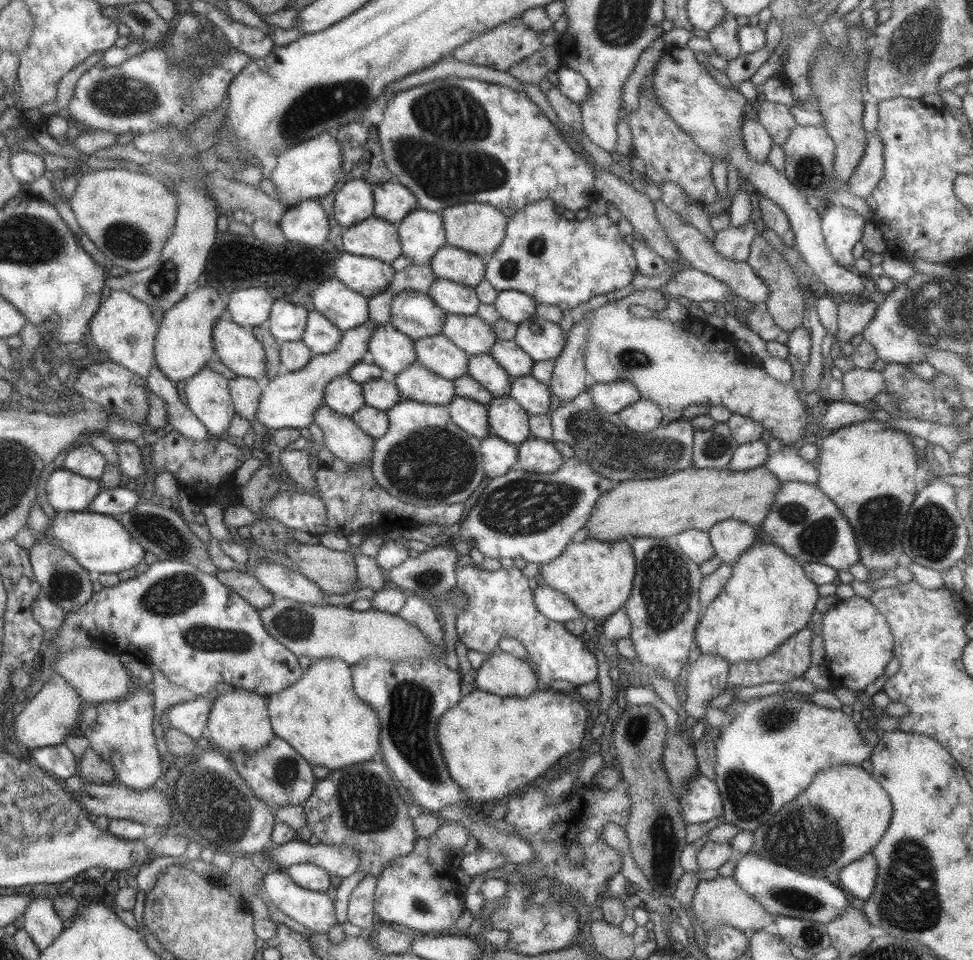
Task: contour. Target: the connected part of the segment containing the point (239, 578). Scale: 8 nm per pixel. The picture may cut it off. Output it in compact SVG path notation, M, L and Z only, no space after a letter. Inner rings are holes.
M215 570L215 578L225 586L236 592L243 600L246 600L253 608L262 609L272 603L275 596L272 595L253 575L237 570Z

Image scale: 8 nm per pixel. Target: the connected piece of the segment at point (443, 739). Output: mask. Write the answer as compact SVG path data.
M537 686L527 698L503 698L475 689L460 699L441 714L436 739L449 779L457 784L468 802L477 807L485 802L497 804L517 794L519 786L535 780L537 774L543 774L549 768L549 764L559 760L569 750L578 748L586 729L586 718L589 713L594 713L587 712L590 710L586 704L572 692L557 691L547 686Z

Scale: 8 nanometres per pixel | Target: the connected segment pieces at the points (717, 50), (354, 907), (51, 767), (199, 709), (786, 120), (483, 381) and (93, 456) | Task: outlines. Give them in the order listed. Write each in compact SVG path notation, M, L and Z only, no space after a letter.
M727 13L722 21L719 21L709 32L710 45L713 53L718 54L723 60L735 58L742 53L737 40L738 25L735 21L736 15Z
M367 874L349 895L346 920L359 929L373 929L378 924L373 906L375 881L376 876Z
M64 743L33 750L31 758L28 759L56 779L69 780L76 774L77 764L75 763L75 757L65 747Z
M202 696L175 704L167 710L169 726L186 734L189 738L201 740L201 732L207 724L211 706L213 706L213 701Z
M762 101L757 113L758 121L765 127L773 143L782 145L795 123L789 106Z
M477 354L468 358L468 375L476 380L493 397L503 396L510 391L512 377L497 364L490 355Z
M88 444L72 446L62 455L59 462L63 469L97 481L107 465L105 458Z

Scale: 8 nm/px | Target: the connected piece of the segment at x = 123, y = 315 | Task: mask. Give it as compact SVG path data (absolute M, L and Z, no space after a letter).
M123 290L109 291L109 296L102 301L88 325L93 350L105 352L109 361L146 381L149 369L154 364L153 345L158 327L149 306Z

